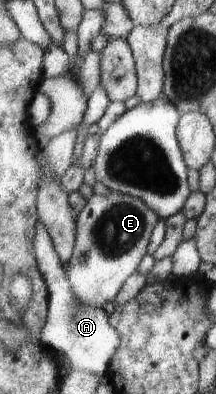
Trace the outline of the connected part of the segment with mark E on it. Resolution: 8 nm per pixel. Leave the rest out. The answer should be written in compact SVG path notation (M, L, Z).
M111 191L109 195L94 194L78 217L75 253L67 267L78 299L84 305L102 307L118 299L128 277L140 270L149 254L154 230L161 217L144 199Z

